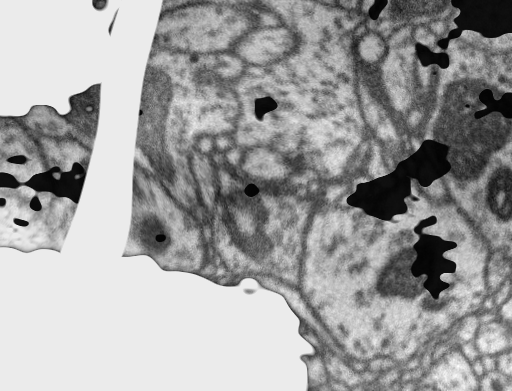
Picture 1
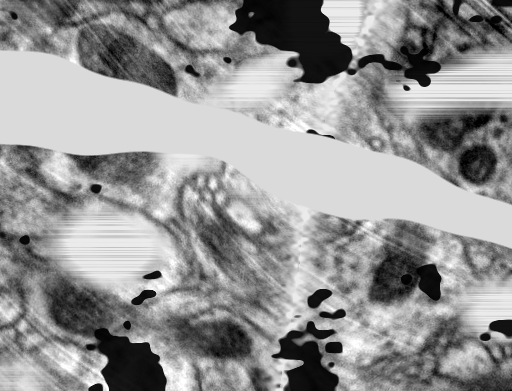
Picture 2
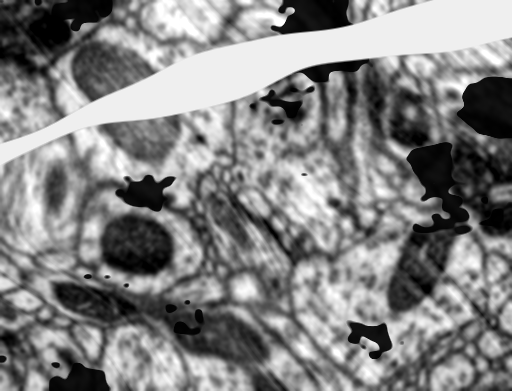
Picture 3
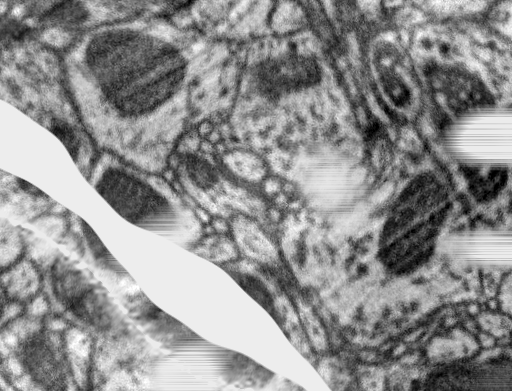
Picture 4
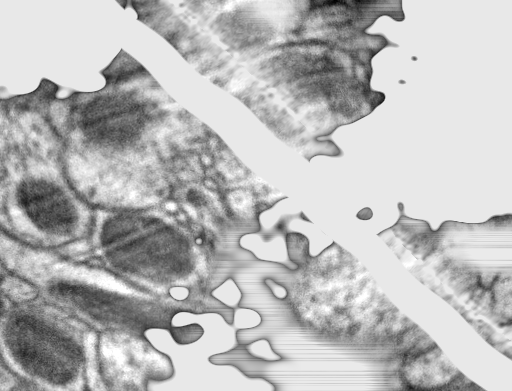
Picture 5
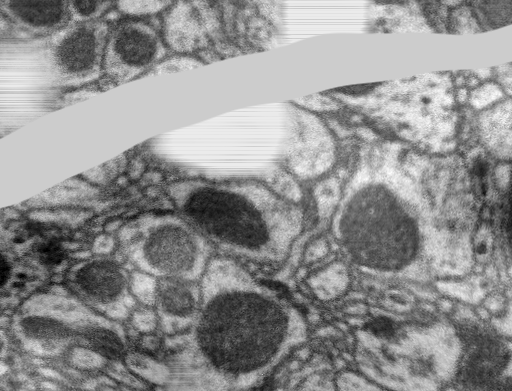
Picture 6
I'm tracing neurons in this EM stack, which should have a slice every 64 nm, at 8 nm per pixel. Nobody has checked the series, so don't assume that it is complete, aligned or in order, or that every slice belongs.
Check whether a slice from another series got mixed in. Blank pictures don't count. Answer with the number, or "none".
6

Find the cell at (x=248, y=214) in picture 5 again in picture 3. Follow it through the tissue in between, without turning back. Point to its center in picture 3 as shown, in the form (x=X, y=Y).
(x=251, y=202)

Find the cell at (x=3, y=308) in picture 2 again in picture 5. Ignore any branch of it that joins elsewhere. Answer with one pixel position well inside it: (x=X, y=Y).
(x=16, y=289)

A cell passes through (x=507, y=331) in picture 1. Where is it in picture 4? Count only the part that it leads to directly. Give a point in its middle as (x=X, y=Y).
(x=494, y=323)

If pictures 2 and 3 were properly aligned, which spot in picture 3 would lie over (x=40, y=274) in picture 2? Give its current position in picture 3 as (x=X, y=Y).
(x=50, y=281)

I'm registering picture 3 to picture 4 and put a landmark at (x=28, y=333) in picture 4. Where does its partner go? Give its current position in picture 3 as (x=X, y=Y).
(x=48, y=328)

